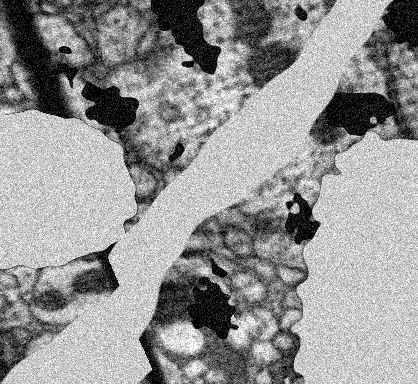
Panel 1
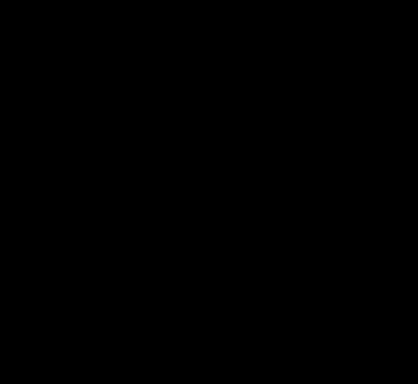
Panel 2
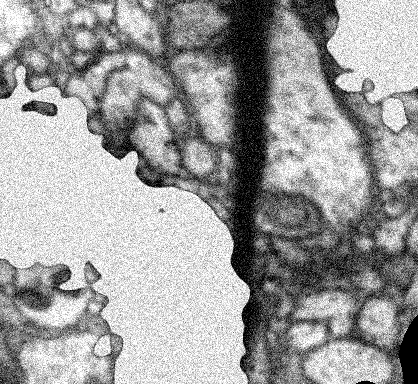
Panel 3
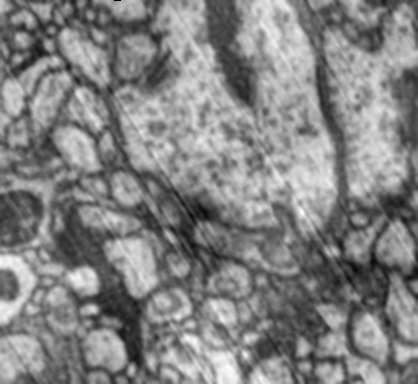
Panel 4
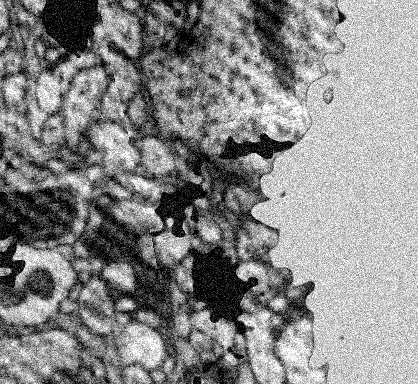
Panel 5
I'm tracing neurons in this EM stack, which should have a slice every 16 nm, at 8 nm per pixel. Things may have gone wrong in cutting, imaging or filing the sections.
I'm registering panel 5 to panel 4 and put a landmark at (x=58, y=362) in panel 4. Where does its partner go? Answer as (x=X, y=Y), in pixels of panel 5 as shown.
(x=95, y=358)

